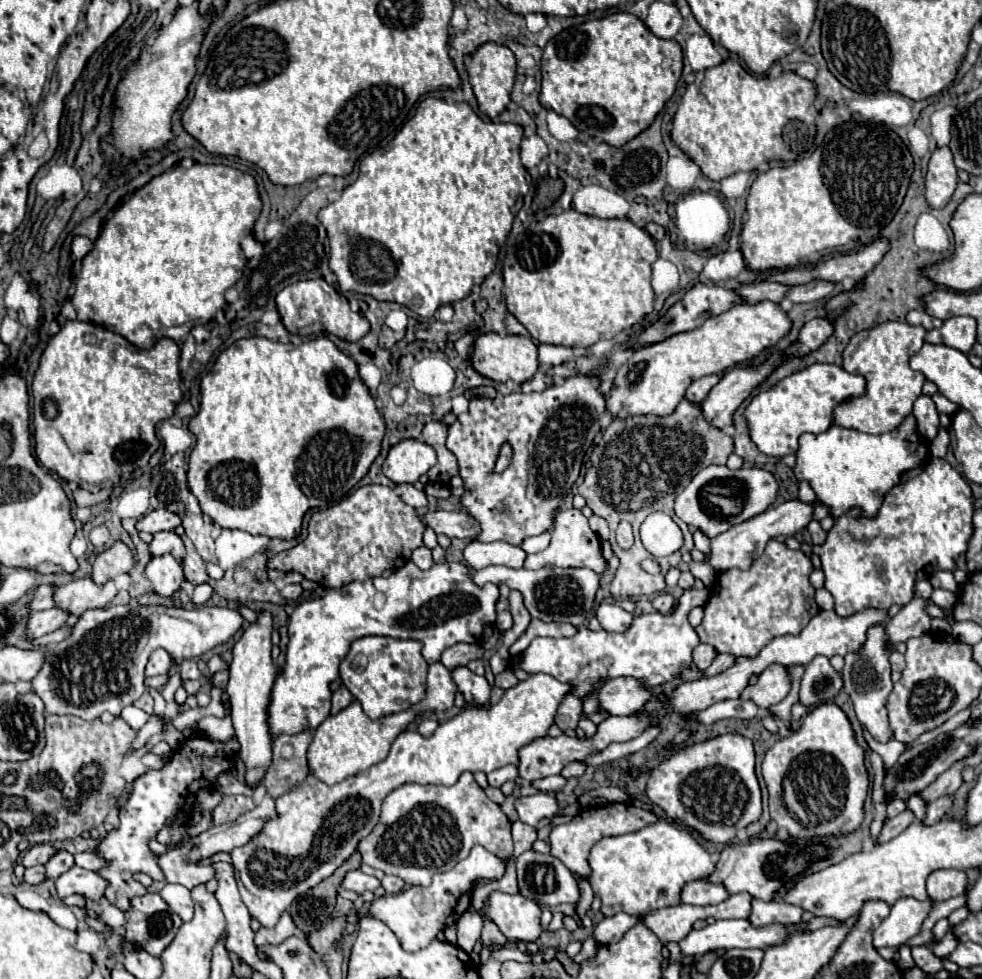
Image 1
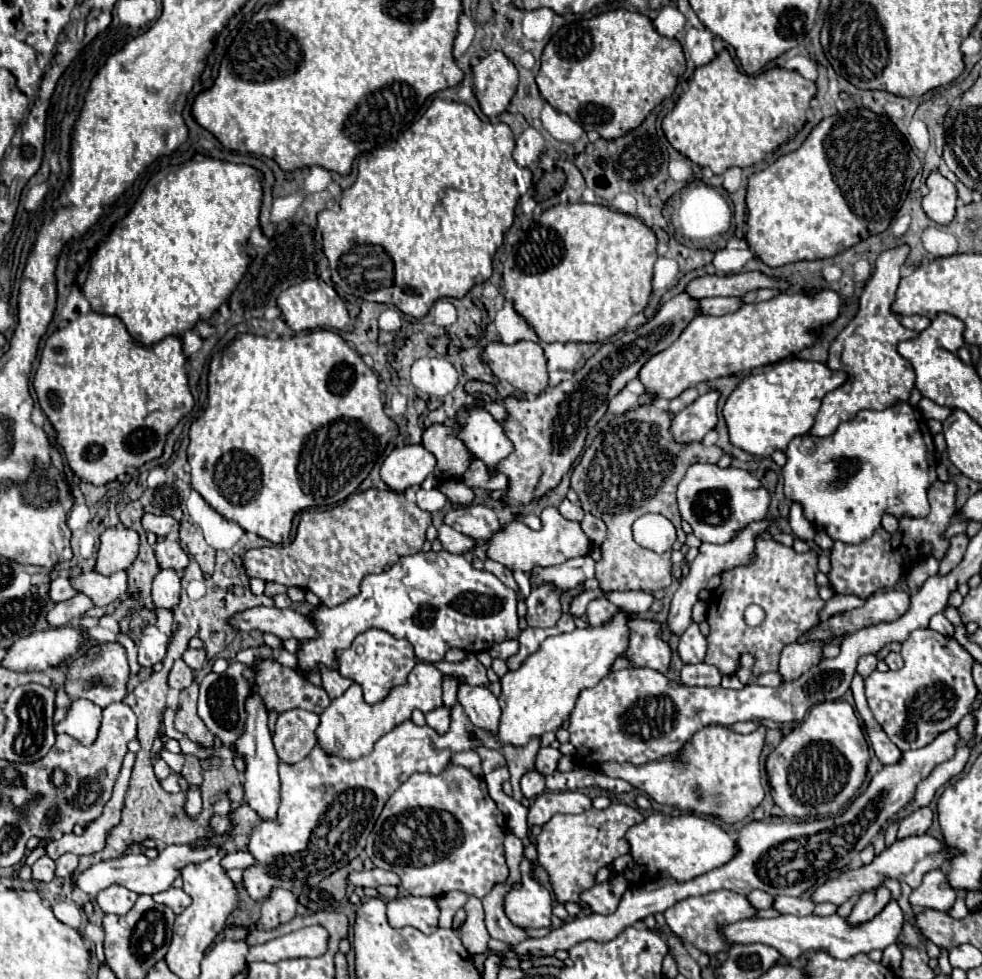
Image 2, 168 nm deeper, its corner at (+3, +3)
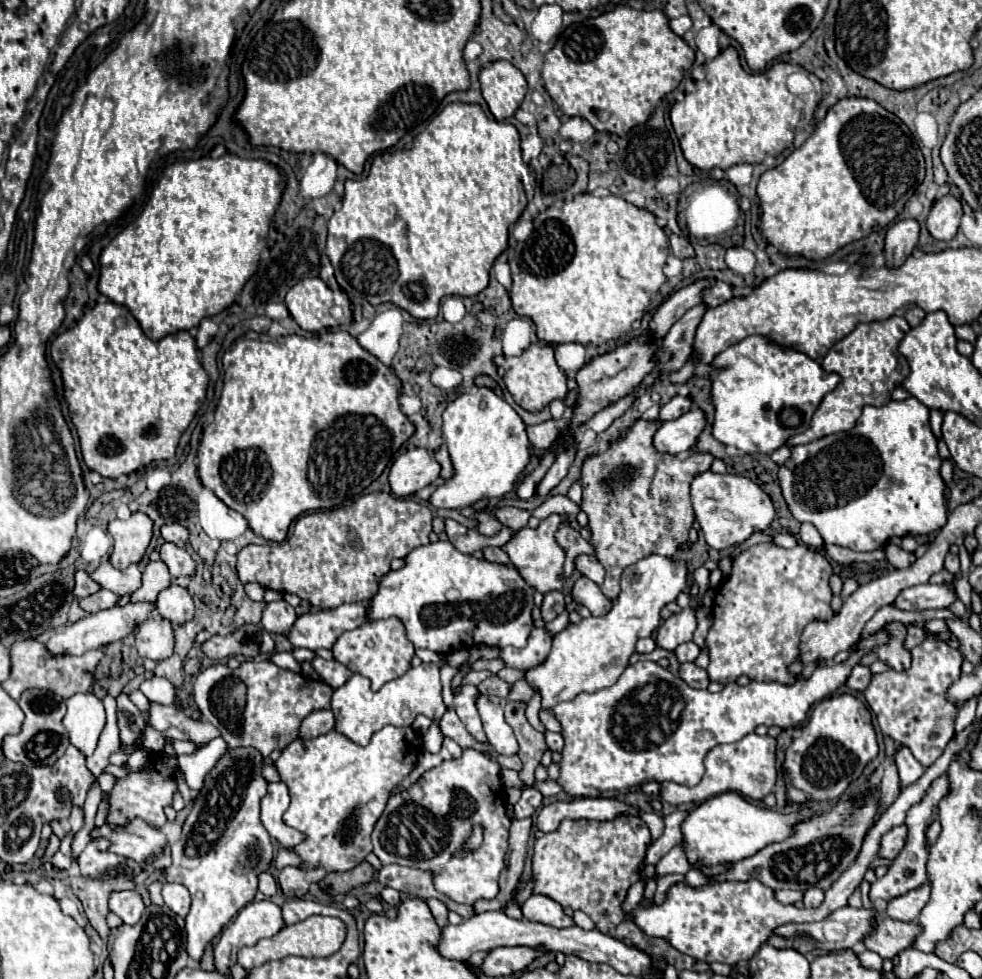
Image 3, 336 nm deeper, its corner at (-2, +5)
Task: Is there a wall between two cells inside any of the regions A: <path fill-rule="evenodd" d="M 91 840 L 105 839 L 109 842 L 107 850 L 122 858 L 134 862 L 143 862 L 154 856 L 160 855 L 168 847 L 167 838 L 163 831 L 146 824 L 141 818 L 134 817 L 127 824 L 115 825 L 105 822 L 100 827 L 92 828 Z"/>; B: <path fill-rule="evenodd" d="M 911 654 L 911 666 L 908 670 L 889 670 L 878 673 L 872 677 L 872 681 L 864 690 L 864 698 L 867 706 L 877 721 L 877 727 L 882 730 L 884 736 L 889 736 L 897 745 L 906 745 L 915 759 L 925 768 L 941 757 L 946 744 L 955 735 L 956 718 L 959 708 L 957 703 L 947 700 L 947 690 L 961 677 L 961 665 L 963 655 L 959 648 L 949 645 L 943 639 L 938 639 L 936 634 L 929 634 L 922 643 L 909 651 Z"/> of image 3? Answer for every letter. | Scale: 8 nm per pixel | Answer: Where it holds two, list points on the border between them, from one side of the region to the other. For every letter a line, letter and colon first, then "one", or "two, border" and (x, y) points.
A: one
B: one

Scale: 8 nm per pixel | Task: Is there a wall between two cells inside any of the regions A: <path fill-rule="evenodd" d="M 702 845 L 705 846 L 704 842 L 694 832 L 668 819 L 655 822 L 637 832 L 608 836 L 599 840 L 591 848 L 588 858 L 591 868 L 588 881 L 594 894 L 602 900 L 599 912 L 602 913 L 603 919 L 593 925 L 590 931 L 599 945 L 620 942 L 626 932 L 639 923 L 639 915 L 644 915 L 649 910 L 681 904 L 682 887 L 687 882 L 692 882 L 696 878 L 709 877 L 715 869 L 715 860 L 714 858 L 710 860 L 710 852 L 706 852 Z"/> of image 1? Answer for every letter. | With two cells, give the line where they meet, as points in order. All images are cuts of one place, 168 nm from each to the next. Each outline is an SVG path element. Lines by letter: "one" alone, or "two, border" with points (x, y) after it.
A: two, border (638, 916), (620, 911), (614, 915), (603, 917)

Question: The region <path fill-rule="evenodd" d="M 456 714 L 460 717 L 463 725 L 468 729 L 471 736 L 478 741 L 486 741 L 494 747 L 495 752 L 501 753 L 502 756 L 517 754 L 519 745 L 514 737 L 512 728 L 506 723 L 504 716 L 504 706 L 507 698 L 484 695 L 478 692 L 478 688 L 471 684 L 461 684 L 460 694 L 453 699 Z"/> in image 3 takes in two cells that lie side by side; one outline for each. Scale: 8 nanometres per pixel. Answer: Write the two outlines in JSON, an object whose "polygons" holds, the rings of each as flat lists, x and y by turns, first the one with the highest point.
{"polygons":[[[461,684,460,694,454,696,454,707,456,714,460,717,463,725,468,729,471,736,478,741,486,741,483,723,475,705,476,697,479,695,478,688,471,684]],[[479,693,475,701,486,738,495,752,501,753,502,756,517,754,519,748,512,728,505,721,504,706,507,700,507,698]]]}

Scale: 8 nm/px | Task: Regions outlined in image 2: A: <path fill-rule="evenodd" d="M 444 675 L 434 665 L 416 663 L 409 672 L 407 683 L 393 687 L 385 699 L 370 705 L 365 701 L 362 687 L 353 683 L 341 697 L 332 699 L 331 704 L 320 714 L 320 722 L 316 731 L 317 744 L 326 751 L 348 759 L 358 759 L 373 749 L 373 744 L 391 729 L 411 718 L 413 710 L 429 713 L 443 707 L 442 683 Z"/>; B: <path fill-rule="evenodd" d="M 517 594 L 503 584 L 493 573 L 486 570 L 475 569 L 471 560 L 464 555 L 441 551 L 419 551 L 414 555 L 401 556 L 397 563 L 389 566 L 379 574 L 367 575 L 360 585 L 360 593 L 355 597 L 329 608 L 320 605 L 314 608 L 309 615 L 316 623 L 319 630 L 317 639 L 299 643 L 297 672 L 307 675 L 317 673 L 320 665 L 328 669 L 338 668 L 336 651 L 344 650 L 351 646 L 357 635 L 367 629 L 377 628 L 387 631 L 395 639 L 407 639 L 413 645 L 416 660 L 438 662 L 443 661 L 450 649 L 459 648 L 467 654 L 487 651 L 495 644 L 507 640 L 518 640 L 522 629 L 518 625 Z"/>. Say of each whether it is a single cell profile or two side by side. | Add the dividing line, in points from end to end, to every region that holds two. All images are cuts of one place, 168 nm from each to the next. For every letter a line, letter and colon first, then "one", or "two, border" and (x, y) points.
A: one
B: one

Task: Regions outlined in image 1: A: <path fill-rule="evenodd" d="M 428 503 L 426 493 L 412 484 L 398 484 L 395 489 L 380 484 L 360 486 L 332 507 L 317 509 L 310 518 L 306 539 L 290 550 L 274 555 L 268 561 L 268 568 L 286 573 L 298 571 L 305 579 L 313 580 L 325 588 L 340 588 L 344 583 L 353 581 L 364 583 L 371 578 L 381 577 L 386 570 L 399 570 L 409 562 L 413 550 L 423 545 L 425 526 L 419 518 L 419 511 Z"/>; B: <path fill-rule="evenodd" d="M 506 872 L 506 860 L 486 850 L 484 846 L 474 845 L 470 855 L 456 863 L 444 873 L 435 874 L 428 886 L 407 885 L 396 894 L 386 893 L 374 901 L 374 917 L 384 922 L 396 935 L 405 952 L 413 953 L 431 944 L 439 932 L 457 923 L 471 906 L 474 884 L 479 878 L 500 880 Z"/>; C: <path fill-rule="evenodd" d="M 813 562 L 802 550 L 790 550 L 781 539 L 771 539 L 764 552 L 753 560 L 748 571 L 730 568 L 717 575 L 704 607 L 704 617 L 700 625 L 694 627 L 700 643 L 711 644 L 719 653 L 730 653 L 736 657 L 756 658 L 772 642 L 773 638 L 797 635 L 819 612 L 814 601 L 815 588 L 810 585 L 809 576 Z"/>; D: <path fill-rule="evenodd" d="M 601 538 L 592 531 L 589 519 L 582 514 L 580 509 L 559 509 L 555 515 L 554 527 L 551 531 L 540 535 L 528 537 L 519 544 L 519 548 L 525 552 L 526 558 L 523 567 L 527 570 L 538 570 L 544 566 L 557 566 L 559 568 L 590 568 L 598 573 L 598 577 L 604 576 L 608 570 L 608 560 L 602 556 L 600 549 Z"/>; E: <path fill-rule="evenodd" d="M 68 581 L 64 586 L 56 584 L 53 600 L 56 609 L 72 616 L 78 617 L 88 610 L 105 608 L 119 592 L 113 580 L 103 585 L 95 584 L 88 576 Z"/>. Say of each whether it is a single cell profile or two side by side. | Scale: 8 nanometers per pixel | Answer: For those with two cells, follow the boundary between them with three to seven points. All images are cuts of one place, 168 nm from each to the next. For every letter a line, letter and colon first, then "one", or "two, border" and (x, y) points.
A: two, border (395, 489), (406, 503), (419, 510)
B: one
C: one
D: two, border (551, 531), (549, 543), (544, 549), (527, 555)
E: one

